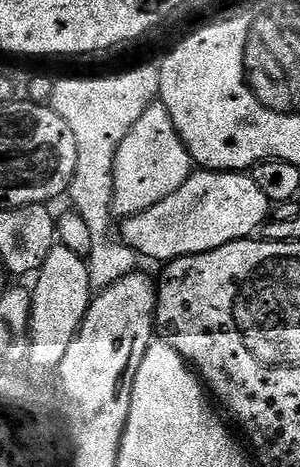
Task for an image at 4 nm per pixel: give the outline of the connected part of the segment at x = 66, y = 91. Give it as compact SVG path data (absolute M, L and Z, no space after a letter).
M142 65L139 69L130 69L127 73L118 73L115 77L66 77L63 81L60 79L54 81L54 90L50 96L48 102L50 108L56 111L56 115L60 115L60 119L64 119L64 123L68 123L69 129L72 131L72 135L76 135L76 171L74 172L74 178L70 180L70 188L68 190L68 198L73 208L77 213L82 216L84 223L88 223L88 228L92 230L92 251L88 258L88 264L90 267L90 284L95 290L101 291L107 289L112 283L119 281L124 275L135 272L139 268L138 261L140 262L139 254L135 253L132 247L128 247L123 243L121 239L110 238L110 224L115 224L116 218L113 211L114 203L114 160L116 159L116 151L120 147L120 143L128 135L128 131L132 131L132 127L136 127L136 119L140 119L140 115L144 115L144 111L148 111L148 107L155 104L159 100L160 94L158 91L158 70L159 66L154 65Z

